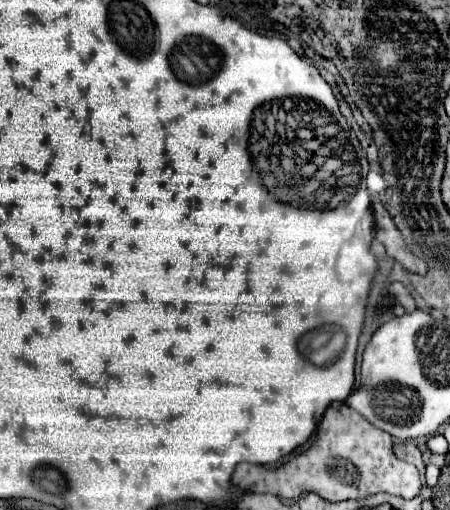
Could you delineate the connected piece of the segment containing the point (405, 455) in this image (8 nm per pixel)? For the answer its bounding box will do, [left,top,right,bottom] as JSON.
[399,442,426,480]

